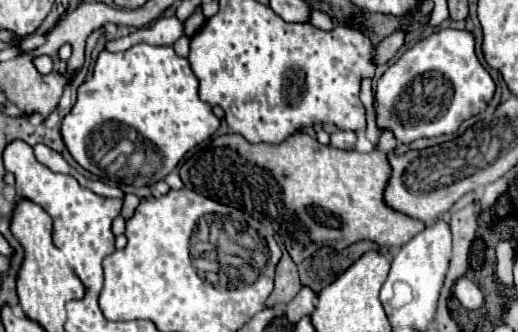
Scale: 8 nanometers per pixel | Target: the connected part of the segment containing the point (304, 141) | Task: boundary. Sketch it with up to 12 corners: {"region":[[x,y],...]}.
{"region":[[301,131],[189,151],[187,189],[271,219],[291,259],[427,223],[383,199],[397,141],[371,153]]}

